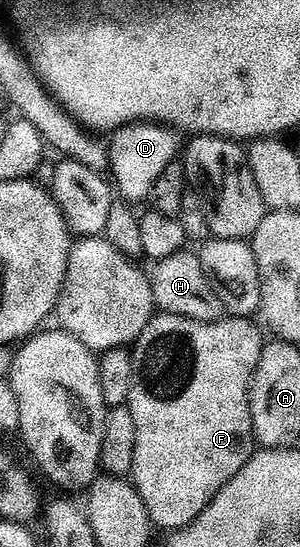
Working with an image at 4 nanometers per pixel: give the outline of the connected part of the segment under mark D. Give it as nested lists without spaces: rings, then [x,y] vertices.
[[[155,122],[126,124],[111,133],[108,144],[108,161],[115,191],[119,195],[121,192],[125,196],[121,197],[128,202],[147,201],[152,191],[155,190],[157,182],[175,165],[172,163],[175,162],[176,155],[182,152],[180,136],[179,131]]]

